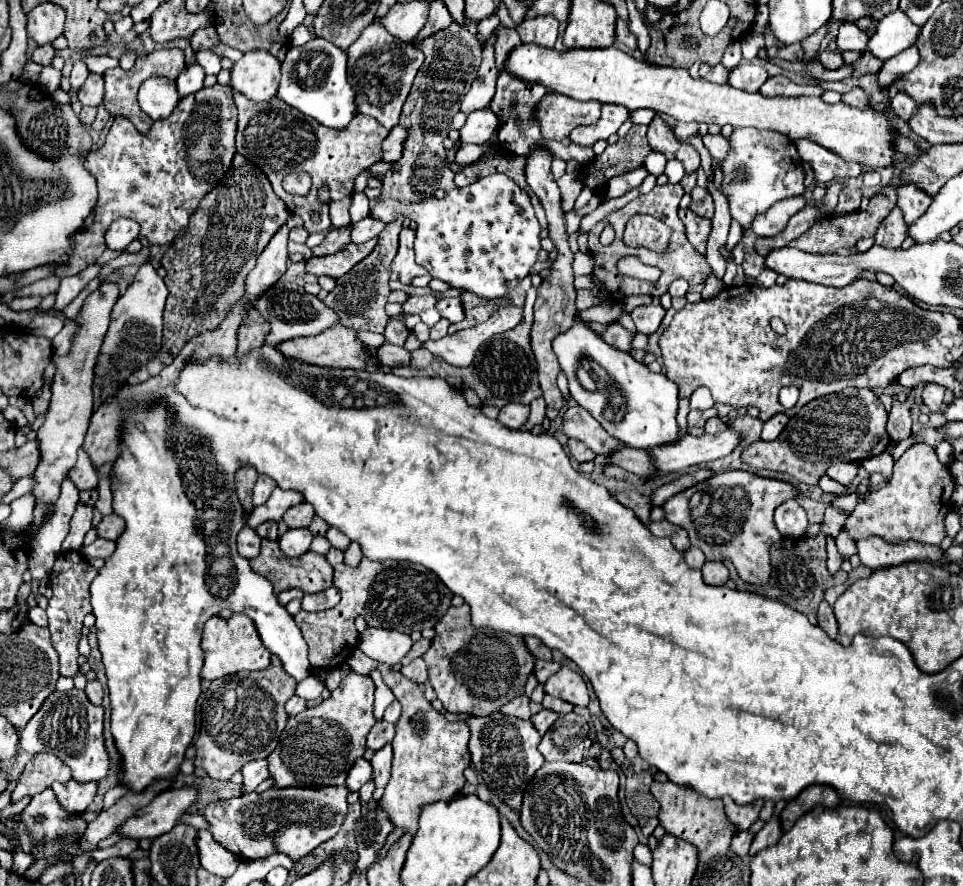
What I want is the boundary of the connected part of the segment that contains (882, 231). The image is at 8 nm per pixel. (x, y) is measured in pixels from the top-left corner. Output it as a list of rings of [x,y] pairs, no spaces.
[[[895,207],[893,213],[889,213],[881,221],[881,227],[877,229],[873,241],[875,241],[875,245],[887,247],[887,249],[897,249],[903,243],[905,233],[907,233],[907,225],[901,219],[901,209]]]

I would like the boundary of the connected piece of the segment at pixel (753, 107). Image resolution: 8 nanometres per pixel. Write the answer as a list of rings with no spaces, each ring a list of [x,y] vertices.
[[[537,43],[517,45],[503,63],[507,73],[527,83],[541,83],[547,89],[579,99],[617,103],[629,111],[647,107],[655,113],[671,115],[679,121],[717,123],[733,127],[769,129],[787,135],[789,139],[811,137],[815,143],[831,149],[847,161],[857,161],[865,167],[881,169],[893,165],[893,131],[895,127],[883,113],[859,111],[845,103],[829,105],[821,97],[763,97],[761,93],[745,93],[725,85],[715,85],[705,79],[693,79],[687,69],[661,67],[635,59],[615,47],[605,49],[573,49],[557,51]]]

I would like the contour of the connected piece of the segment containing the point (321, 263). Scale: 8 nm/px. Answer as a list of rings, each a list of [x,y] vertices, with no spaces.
[[[371,239],[367,243],[355,245],[349,243],[345,249],[341,249],[335,255],[327,255],[327,257],[311,257],[307,261],[305,271],[313,273],[313,275],[329,275],[333,279],[343,277],[347,271],[351,271],[351,267],[355,267],[361,259],[365,259],[373,247],[377,245],[377,239]]]

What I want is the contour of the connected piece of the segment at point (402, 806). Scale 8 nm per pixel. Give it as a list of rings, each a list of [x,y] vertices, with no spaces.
[[[355,649],[353,655],[349,655],[347,665],[361,675],[371,675],[373,669],[379,669],[385,685],[393,689],[397,701],[403,705],[401,719],[397,721],[397,733],[391,743],[393,745],[391,779],[385,787],[385,793],[379,805],[389,815],[389,821],[393,823],[393,827],[401,827],[405,829],[405,833],[415,835],[419,805],[429,801],[439,801],[439,799],[449,801],[455,795],[459,795],[463,785],[467,783],[463,771],[471,765],[469,727],[465,727],[465,721],[449,723],[443,713],[431,707],[431,703],[423,695],[423,689],[415,681],[407,679],[395,667],[389,667],[385,663],[381,665],[369,659],[361,649]]]

